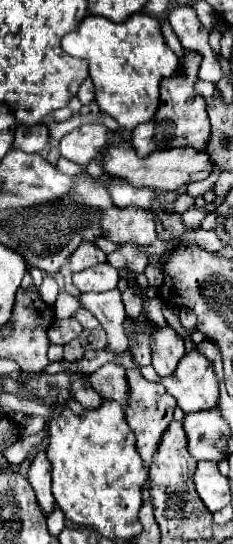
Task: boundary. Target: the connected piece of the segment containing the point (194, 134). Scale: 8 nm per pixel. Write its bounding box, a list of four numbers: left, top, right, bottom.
[132,53,210,155]

